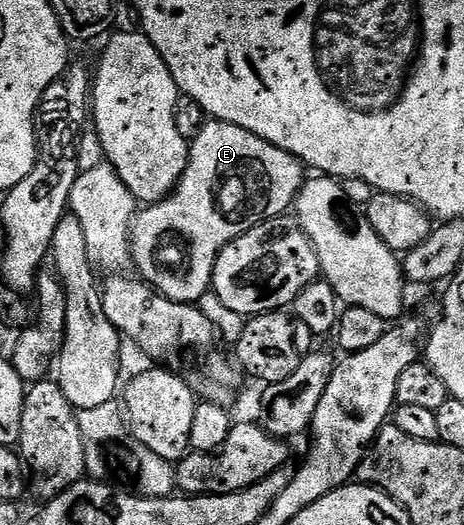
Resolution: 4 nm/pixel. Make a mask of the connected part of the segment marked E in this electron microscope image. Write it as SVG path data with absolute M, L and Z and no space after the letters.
M213 120L207 123L190 142L188 164L178 182L178 189L163 202L139 209L130 227L133 269L139 270L135 271L146 285L154 287L173 302L201 303L201 298L208 294L214 281L218 252L260 223L283 217L293 207L304 181L302 163L288 152L268 144L268 140L236 124Z

